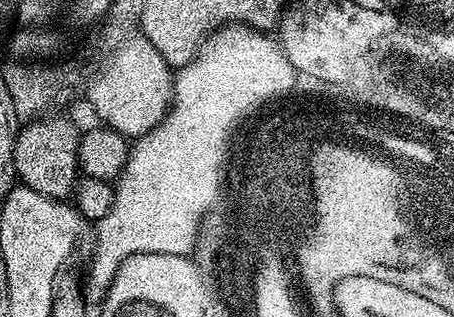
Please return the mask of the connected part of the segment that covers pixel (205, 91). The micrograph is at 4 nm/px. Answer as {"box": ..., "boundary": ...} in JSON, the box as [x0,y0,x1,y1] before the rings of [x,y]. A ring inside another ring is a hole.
{"box":[84,24,280,299],"boundary":[[[223,24],[213,31],[203,41],[202,45],[198,48],[197,55],[191,59],[187,66],[177,67],[176,73],[172,78],[172,105],[167,110],[162,121],[157,126],[153,126],[149,132],[143,134],[141,138],[137,139],[129,147],[128,150],[128,168],[123,170],[120,177],[117,179],[116,185],[113,187],[114,202],[111,204],[109,212],[102,219],[96,222],[96,228],[98,228],[98,239],[94,242],[94,255],[90,258],[90,271],[86,274],[86,282],[84,278],[84,290],[91,299],[101,299],[105,295],[106,289],[110,287],[110,282],[114,279],[116,272],[118,271],[118,265],[124,261],[128,256],[132,254],[147,254],[155,249],[153,244],[157,240],[158,235],[164,233],[166,238],[166,246],[164,246],[165,253],[175,254],[177,250],[181,250],[186,246],[189,246],[191,238],[195,234],[195,223],[198,221],[198,216],[205,209],[205,205],[208,204],[208,196],[210,195],[210,188],[214,185],[216,160],[218,159],[218,144],[220,141],[219,136],[223,130],[230,129],[230,122],[233,121],[238,114],[246,110],[246,107],[251,107],[258,99],[265,98],[266,94],[275,90],[278,86],[276,83],[276,77],[270,72],[272,62],[280,58],[278,53],[277,43],[271,38],[269,33],[256,30],[253,26],[245,24]]]}

